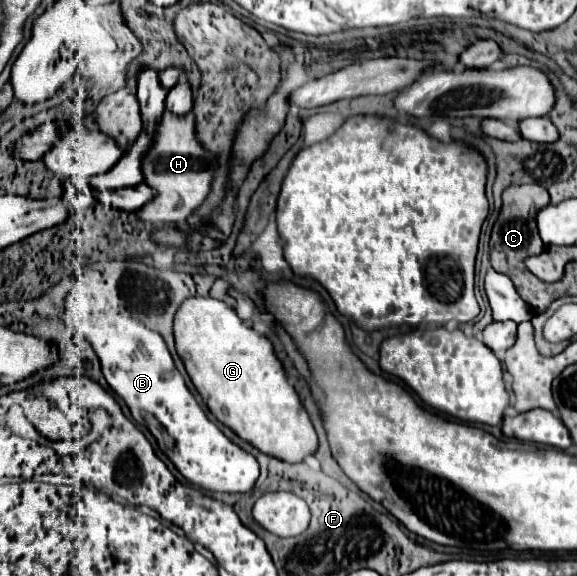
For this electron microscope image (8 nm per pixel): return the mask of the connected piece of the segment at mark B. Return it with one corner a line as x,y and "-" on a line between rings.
68,294
64,314
68,326
72,324
94,346
110,388
126,402
134,420
152,432
160,450
186,480
212,492
250,492
254,488
258,478
256,458
232,444
206,418
158,332
144,328
132,316
94,310
92,300
84,294

